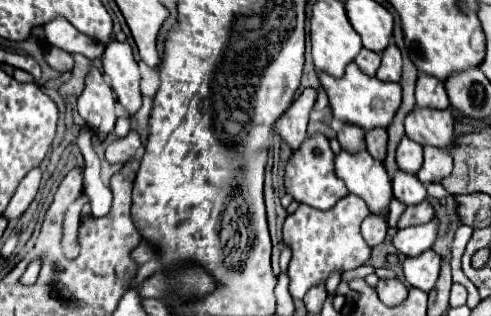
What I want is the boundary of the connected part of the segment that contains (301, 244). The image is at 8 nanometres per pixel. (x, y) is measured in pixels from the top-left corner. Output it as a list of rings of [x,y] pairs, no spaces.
[[[348,194],[330,210],[318,210],[306,204],[300,204],[298,210],[286,218],[284,222],[284,244],[292,248],[292,260],[288,264],[290,278],[290,294],[292,298],[304,298],[304,294],[316,286],[326,282],[326,278],[334,270],[354,270],[368,262],[370,246],[364,242],[360,234],[362,220],[370,214],[366,202],[360,196]]]

